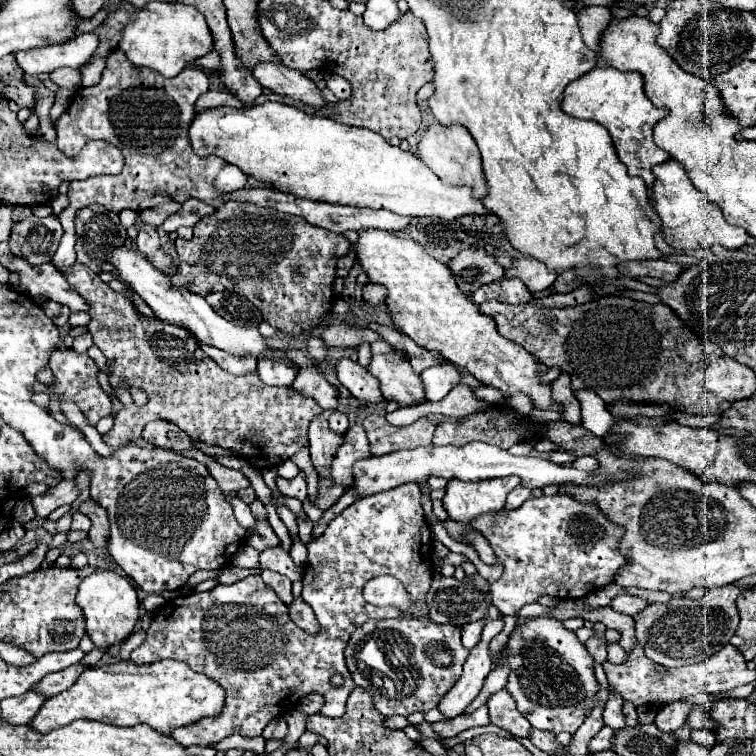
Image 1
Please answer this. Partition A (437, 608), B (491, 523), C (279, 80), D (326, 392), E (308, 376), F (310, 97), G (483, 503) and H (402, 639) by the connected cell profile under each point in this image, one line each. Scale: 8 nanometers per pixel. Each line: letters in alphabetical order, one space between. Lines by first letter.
A
B
C F
D E
G
H

